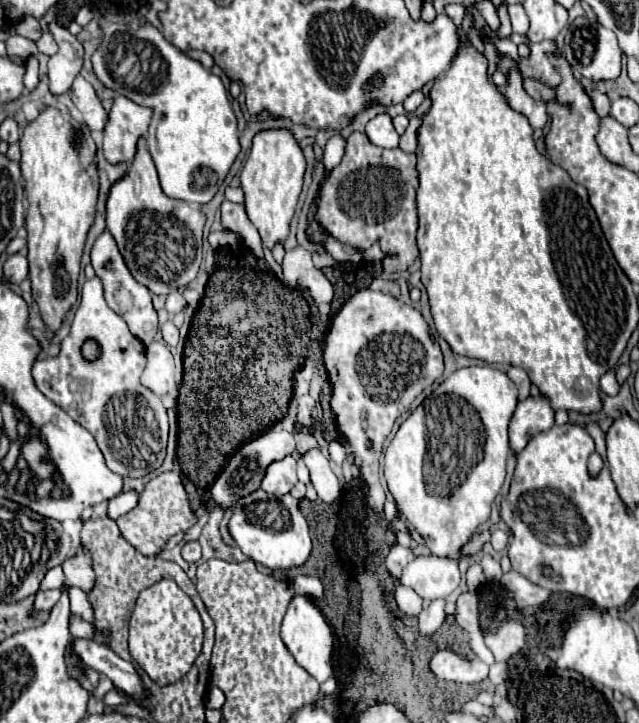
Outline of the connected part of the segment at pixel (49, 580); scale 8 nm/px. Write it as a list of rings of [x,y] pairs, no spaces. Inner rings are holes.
[[[53,567],[53,569],[49,569],[47,573],[45,573],[45,577],[43,577],[43,581],[41,581],[41,591],[45,591],[45,589],[61,589],[63,587],[63,569],[61,567]]]

